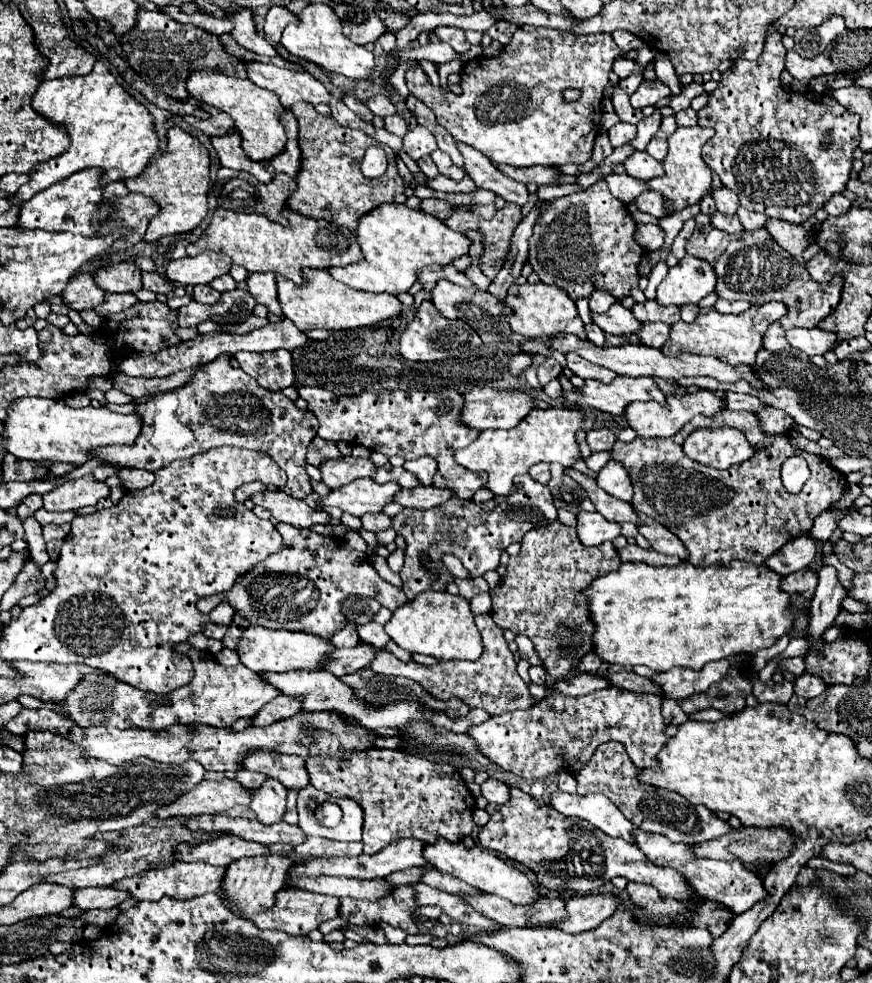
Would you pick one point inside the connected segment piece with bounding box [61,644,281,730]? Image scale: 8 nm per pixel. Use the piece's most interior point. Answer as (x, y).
(218, 695)

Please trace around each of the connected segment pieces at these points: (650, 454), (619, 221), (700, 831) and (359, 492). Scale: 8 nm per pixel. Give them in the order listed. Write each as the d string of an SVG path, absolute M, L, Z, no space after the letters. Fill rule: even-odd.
M723 410L719 418L693 418L679 434L671 438L641 438L633 442L617 442L611 450L613 460L621 462L633 482L635 496L631 500L639 514L651 516L669 528L689 550L695 566L727 566L731 560L765 564L765 560L781 550L789 540L809 534L815 518L827 512L847 488L847 478L835 470L825 458L791 446L785 434L765 434L753 412ZM731 426L745 434L755 454L727 470L707 468L691 460L683 452L685 438L697 428ZM789 456L803 456L809 464L811 478L799 494L785 490L781 482L781 464Z
M603 180L593 184L591 188L557 198L553 202L543 202L543 212L533 228L533 236L529 238L529 256L527 262L533 266L533 272L539 276L543 284L555 284L565 290L571 300L589 298L595 290L607 290L613 298L623 300L629 296L631 288L639 284L639 262L645 250L635 242L635 222L627 212L627 206L619 202L607 188Z
M607 742L595 750L587 766L577 774L577 794L591 794L599 792L605 794L631 822L635 822L641 830L663 834L671 842L685 842L685 844L699 844L723 834L729 834L733 828L729 822L719 820L711 810L705 806L695 806L687 802L677 792L661 790L651 784L639 780L639 768L627 756L627 750L621 742Z
M359 478L359 482L351 482L351 486L331 490L331 494L321 498L319 502L323 506L337 506L343 512L361 518L371 512L381 512L385 504L393 502L399 490L401 486L397 482L377 484L373 478Z

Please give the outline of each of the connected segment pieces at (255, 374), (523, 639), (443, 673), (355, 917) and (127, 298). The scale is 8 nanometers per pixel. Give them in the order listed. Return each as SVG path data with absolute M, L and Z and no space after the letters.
M275 350L267 354L235 354L241 370L259 382L259 386L267 390L283 390L293 386L295 368L293 356L287 350Z
M517 636L515 642L519 646L519 656L523 660L527 660L529 664L537 664L537 666L541 664L541 660L539 660L539 656L537 656L537 652L535 652L535 648L533 648L533 644L531 644L531 640L527 636Z
M489 614L475 616L475 622L477 622L477 628L479 628L481 638L483 638L483 654L475 662L459 660L459 662L439 662L437 666L423 666L423 664L415 664L415 662L401 662L391 652L381 650L381 652L377 652L377 656L369 668L373 672L385 674L385 676L411 678L411 680L419 682L429 694L433 694L439 700L447 700L451 696L457 696L467 706L483 708L491 716L513 712L513 710L525 710L525 708L533 706L535 700L531 698L529 688L523 682L523 678L517 674L517 664L513 660L511 650L507 648L507 642L503 638L503 630L493 622L493 618Z
M399 886L399 894L395 894L395 898L383 898L383 902L355 902L351 898L343 898L341 910L343 916L357 926L373 926L379 922L387 922L395 928L403 928L407 934L417 934L423 930L413 920L417 904L413 890L407 886Z
M107 294L107 302L103 302L103 306L97 306L97 314L101 318L105 318L107 314L115 314L121 310L127 310L131 306L135 306L139 300L133 294Z

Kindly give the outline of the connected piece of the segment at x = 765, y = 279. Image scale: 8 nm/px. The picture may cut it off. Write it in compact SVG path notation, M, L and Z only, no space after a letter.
M697 226L687 242L687 254L707 260L717 272L715 292L725 300L747 300L751 304L765 304L771 300L781 300L787 304L789 312L777 324L769 326L763 334L763 348L779 352L789 346L785 332L791 328L815 328L825 316L829 316L841 298L843 282L833 278L827 284L817 284L803 266L799 266L793 256L783 250L767 230L727 234L717 228Z

